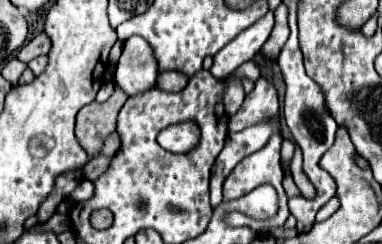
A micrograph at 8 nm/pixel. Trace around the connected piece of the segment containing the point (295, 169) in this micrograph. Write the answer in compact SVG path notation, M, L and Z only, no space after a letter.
M295 141L293 143L295 145L295 153L290 163L291 175L301 194L307 199L312 199L315 197L316 190L303 172L302 151Z

